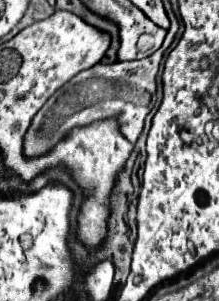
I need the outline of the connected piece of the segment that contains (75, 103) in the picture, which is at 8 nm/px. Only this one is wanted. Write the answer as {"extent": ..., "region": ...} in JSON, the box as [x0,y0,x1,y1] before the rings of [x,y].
{"extent":[22,30,174,158],"region":[[[170,30],[162,48],[156,50],[148,58],[142,58],[136,62],[96,64],[96,66],[76,74],[76,78],[68,80],[60,90],[56,90],[48,98],[48,102],[32,118],[30,128],[24,136],[22,154],[26,158],[38,158],[38,156],[50,152],[74,128],[90,126],[92,122],[98,122],[104,118],[114,118],[118,122],[122,136],[128,142],[136,144],[136,140],[144,128],[144,120],[156,104],[156,74],[158,74],[158,66],[164,56],[164,50],[170,46],[172,38],[174,38],[174,32]]]}

